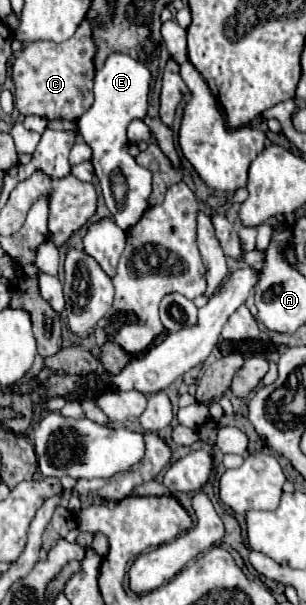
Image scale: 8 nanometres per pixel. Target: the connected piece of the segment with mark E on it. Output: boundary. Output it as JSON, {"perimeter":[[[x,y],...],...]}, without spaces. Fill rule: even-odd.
{"perimeter":[[[111,52],[107,56],[103,68],[97,70],[97,74],[95,74],[95,90],[93,90],[95,102],[77,120],[81,138],[93,150],[91,164],[101,182],[105,204],[107,204],[109,212],[113,214],[115,224],[121,230],[127,230],[127,228],[131,228],[131,224],[137,224],[141,220],[143,212],[149,208],[153,174],[135,162],[135,158],[129,154],[129,142],[127,142],[129,122],[135,118],[145,118],[145,114],[147,114],[149,80],[151,80],[151,72],[147,70],[147,66],[135,62],[127,54]]]}

